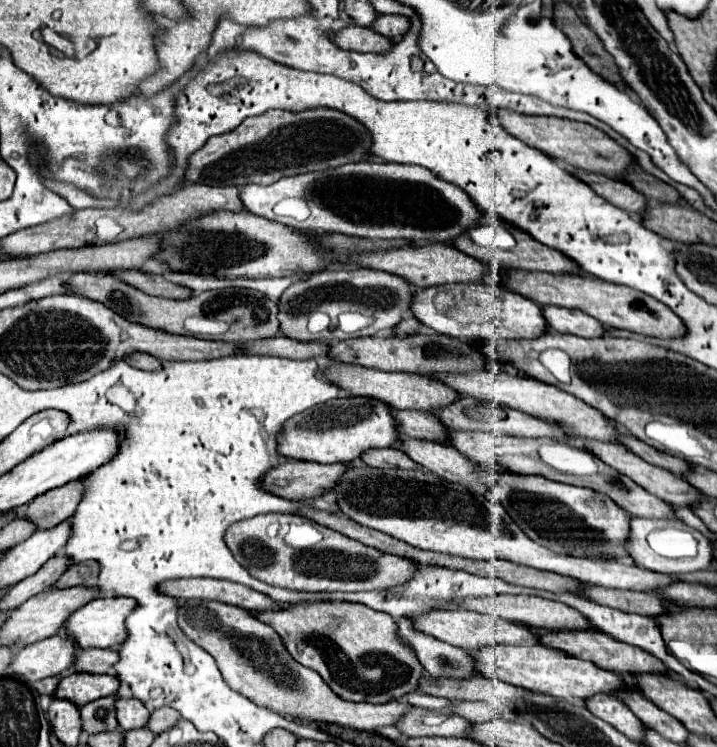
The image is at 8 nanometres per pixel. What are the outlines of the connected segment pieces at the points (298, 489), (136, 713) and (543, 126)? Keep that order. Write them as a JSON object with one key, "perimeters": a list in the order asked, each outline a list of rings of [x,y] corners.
{"perimeters":[[[[288,459],[278,467],[268,469],[262,475],[260,485],[268,493],[274,493],[282,499],[304,501],[308,497],[322,495],[326,489],[332,489],[344,471],[346,471],[344,463],[318,465]]],[[[124,699],[116,701],[116,719],[124,731],[144,727],[150,717],[150,711],[138,699]]],[[[492,109],[490,121],[502,125],[502,129],[512,133],[512,137],[518,137],[526,145],[546,153],[548,157],[560,159],[572,167],[604,173],[608,177],[618,177],[622,175],[622,171],[628,171],[636,165],[632,157],[620,145],[616,145],[616,141],[612,141],[608,135],[604,135],[602,131],[598,131],[588,123],[578,123],[578,121],[558,119],[558,117],[530,117],[530,115],[514,113],[510,109]]]]}

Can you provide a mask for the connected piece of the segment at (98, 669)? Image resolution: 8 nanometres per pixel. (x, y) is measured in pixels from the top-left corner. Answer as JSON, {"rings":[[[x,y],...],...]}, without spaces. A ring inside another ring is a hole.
{"rings":[[[78,649],[74,659],[74,671],[78,673],[110,673],[110,665],[118,661],[118,653],[114,649]]]}

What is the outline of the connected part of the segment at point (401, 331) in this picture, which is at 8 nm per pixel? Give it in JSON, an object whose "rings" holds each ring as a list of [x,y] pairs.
{"rings":[[[410,317],[410,319],[406,319],[406,321],[400,321],[400,323],[392,329],[392,333],[394,333],[396,337],[408,337],[408,335],[416,333],[418,327],[420,327],[420,323],[418,323],[414,317]]]}

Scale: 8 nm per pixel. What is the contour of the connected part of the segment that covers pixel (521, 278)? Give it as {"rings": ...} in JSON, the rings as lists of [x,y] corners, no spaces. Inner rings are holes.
{"rings":[[[490,267],[484,283],[500,285],[506,289],[512,289],[514,293],[522,293],[524,297],[536,301],[538,305],[560,305],[568,309],[580,309],[586,311],[590,317],[598,319],[604,327],[618,327],[628,329],[634,333],[642,333],[646,337],[658,337],[658,339],[674,339],[682,337],[684,323],[670,313],[670,307],[662,305],[660,301],[652,299],[650,295],[636,291],[626,285],[608,283],[584,273],[546,273],[546,271],[524,271],[524,269],[504,269],[504,267]],[[546,295],[558,295],[558,297],[546,297]]]}

